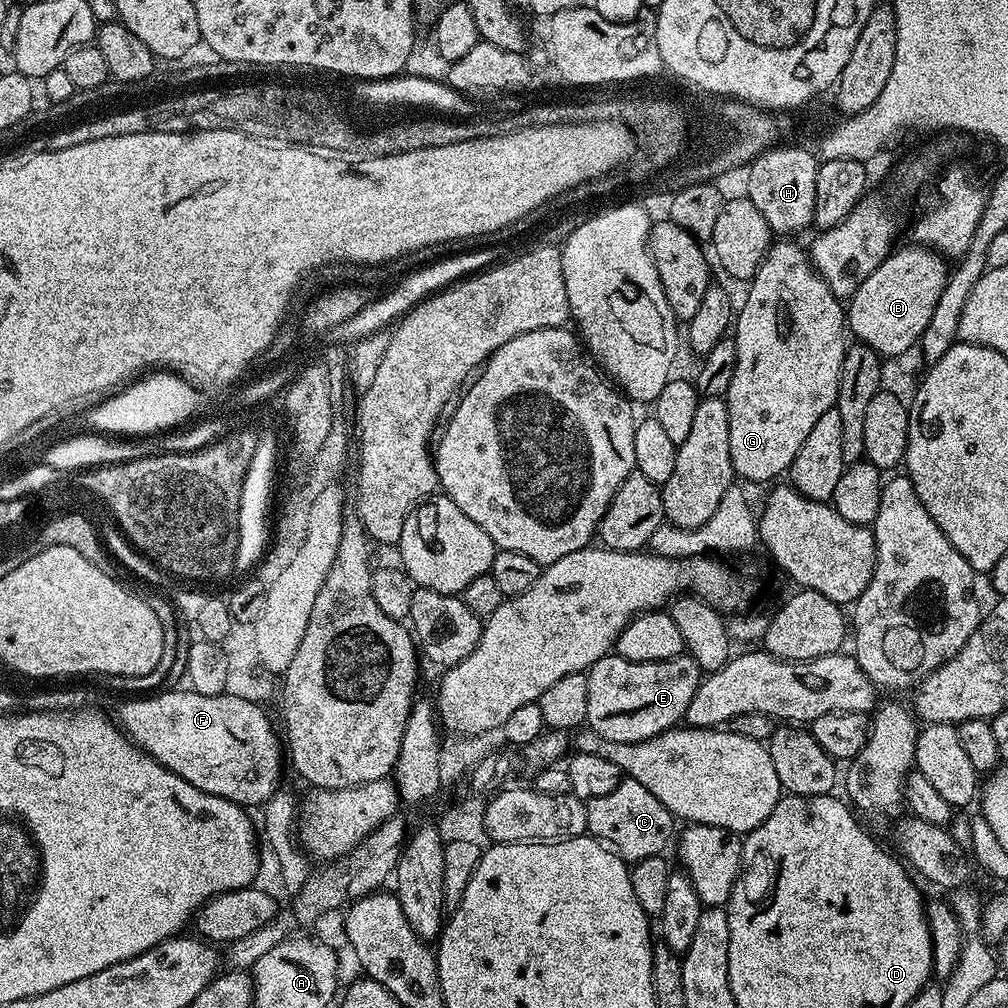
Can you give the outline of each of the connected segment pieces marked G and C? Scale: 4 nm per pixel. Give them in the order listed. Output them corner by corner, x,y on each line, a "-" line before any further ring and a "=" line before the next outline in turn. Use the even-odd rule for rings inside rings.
777,239
772,247
768,249
768,253
764,255
764,261
760,263
760,268
747,285
747,288
749,287
748,297
745,298
744,305
741,308
739,305
734,316
734,339
738,346
738,366
734,366
734,382
730,382
730,390
726,397
728,417
730,418
730,462
732,463
733,473
741,481
753,480
756,484
762,483
763,480
772,480
775,476
782,475
783,472
785,475
791,469
798,450
802,450
802,442
806,442
814,422
818,422
818,418
822,418
822,414
826,414
826,410
835,408
836,399
838,398
840,371
842,370
842,362
846,351
846,343
844,344
844,336
846,337
845,305
842,303
841,297
833,294
828,283
812,267
809,253
805,249
803,252
792,240
795,239
=
621,779
620,784
610,790
610,794
593,796
587,801
587,806
587,835
605,844
614,855
621,856
629,865
637,864
642,858
659,856
671,840
673,843
672,812
650,790
646,790
646,786
634,779

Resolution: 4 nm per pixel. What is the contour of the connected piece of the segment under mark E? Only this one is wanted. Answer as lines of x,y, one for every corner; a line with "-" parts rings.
609,654
594,662
586,675
587,727
604,740
634,744
677,727
687,717
688,707
702,679
698,662
687,654
641,664

